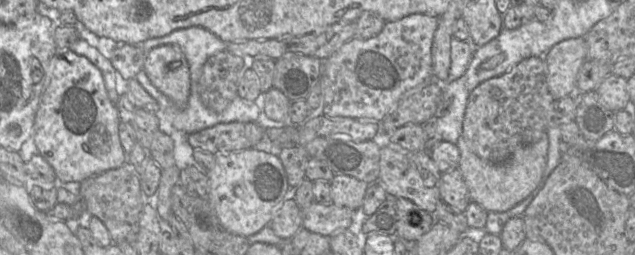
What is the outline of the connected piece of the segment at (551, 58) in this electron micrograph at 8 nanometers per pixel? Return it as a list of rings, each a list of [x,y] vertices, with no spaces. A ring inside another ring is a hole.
[[[586,36],[565,39],[545,55],[546,80],[555,101],[577,92],[579,70],[587,59]]]

